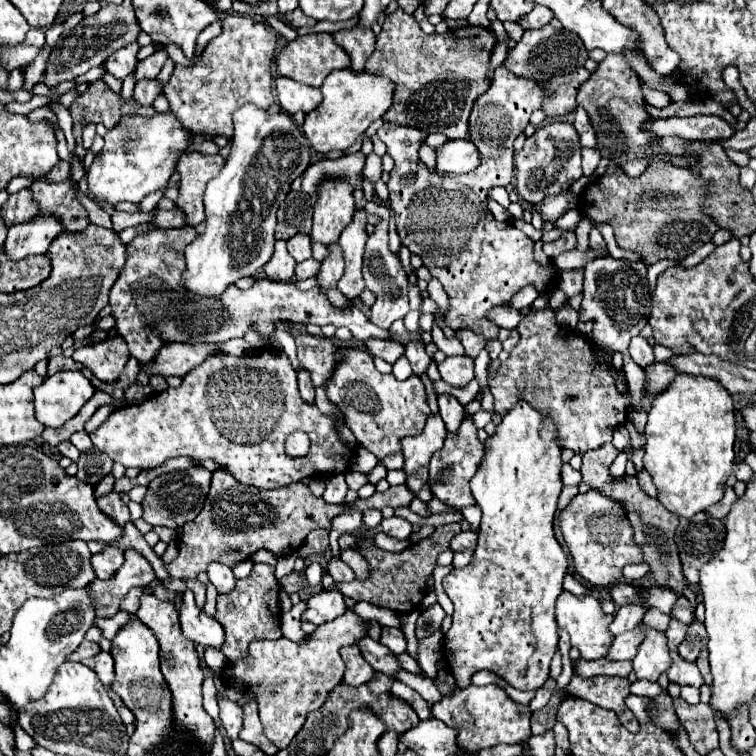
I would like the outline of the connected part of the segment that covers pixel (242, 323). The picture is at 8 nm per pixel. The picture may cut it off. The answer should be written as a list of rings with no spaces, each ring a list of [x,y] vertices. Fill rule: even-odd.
[[[186,225],[182,229],[156,229],[128,243],[128,261],[110,291],[112,317],[116,319],[112,329],[124,337],[130,353],[140,361],[140,365],[152,363],[156,351],[168,343],[226,343],[244,337],[248,331],[256,331],[260,337],[270,339],[280,321],[348,327],[358,341],[370,337],[390,339],[390,331],[376,327],[356,305],[336,309],[320,287],[302,291],[292,281],[258,279],[248,291],[240,291],[236,285],[228,287],[220,299],[184,299],[184,291],[180,291],[184,251],[196,235],[196,229]]]

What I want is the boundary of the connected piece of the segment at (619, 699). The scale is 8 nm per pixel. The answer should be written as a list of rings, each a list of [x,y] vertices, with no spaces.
[[[572,677],[572,681],[566,685],[568,695],[586,699],[594,705],[600,705],[604,709],[612,709],[618,713],[622,725],[636,733],[640,731],[640,725],[636,717],[626,709],[624,699],[630,695],[630,681],[626,677],[592,677],[592,679],[580,679]]]

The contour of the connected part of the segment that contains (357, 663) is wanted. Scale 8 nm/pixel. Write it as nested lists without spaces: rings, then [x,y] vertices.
[[[356,645],[350,647],[342,647],[340,655],[346,663],[346,671],[344,671],[344,683],[348,685],[362,685],[368,683],[374,677],[372,667],[368,667],[368,661],[364,659],[364,655],[360,655],[360,649]]]

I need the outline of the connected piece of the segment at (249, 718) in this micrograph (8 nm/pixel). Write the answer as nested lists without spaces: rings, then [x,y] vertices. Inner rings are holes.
[[[246,703],[242,709],[244,709],[244,725],[242,725],[242,731],[240,731],[240,739],[254,743],[266,755],[274,755],[278,749],[262,733],[262,725],[260,725],[260,719],[258,719],[258,705]]]

